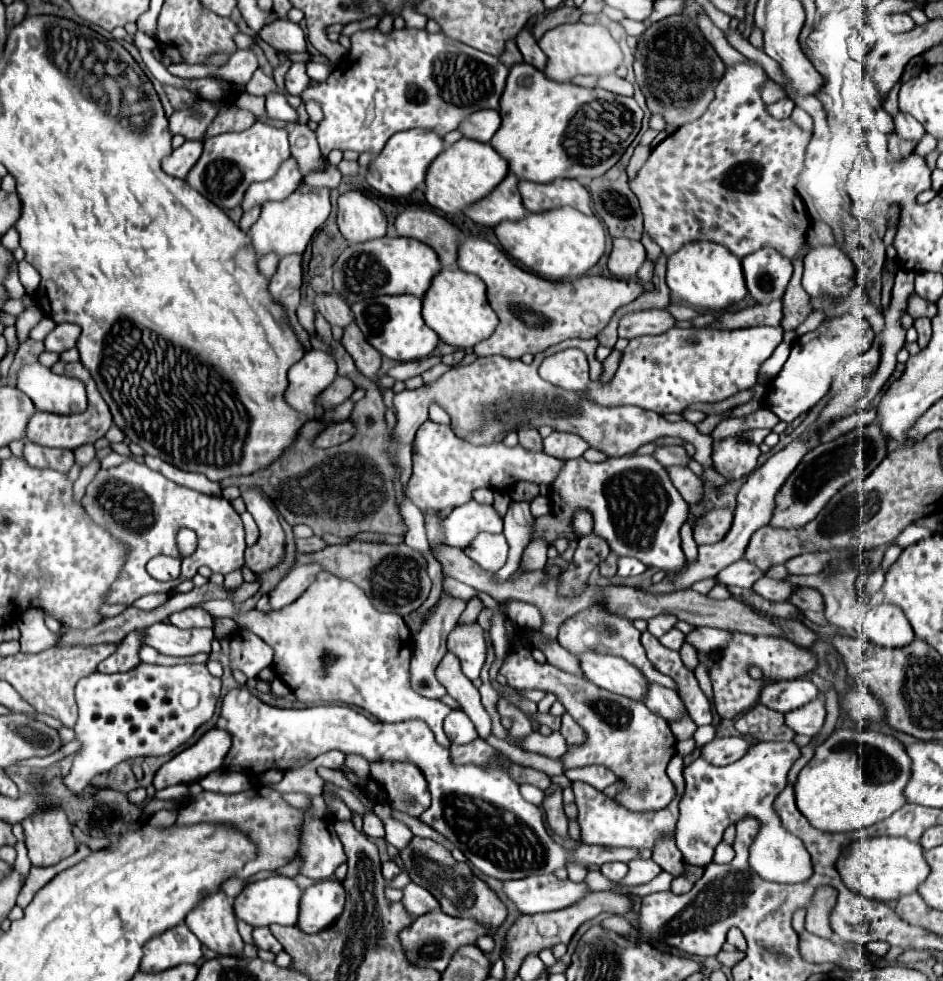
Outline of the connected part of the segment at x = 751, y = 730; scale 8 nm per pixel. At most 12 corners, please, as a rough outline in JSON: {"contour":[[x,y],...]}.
{"contour":[[761,703],[735,721],[757,741],[791,741],[783,713]]}

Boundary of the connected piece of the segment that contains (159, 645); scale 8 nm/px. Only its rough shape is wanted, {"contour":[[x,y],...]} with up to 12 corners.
{"contour":[[155,623],[145,643],[163,655],[211,653],[213,629]]}

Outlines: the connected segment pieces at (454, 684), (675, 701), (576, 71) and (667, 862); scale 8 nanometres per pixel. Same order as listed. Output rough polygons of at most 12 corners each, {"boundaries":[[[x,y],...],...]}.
{"boundaries":[[[447,653],[435,667],[437,681],[461,705],[481,739],[491,717],[477,687],[463,675],[459,659]],[[649,685],[645,705],[667,723],[687,709],[673,689]],[[559,25],[539,41],[545,75],[609,75],[623,53],[601,25]],[[659,837],[653,861],[671,875],[681,875],[685,863],[675,839]]]}

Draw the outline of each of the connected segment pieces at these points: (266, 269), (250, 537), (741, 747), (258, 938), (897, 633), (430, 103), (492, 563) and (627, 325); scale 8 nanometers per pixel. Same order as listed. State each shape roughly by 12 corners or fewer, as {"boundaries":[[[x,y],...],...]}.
{"boundaries":[[[275,253],[259,257],[259,269],[267,279],[275,275],[279,257]],[[243,513],[246,545],[257,543],[259,529],[251,513]],[[717,737],[701,759],[723,767],[747,753],[743,737]],[[269,927],[253,929],[253,939],[259,949],[275,955],[283,949],[271,935]],[[893,603],[869,609],[861,633],[875,645],[899,647],[915,633]],[[377,27],[319,101],[323,155],[377,155],[497,109],[509,69],[425,29]],[[479,533],[465,549],[487,571],[507,561],[505,535]],[[667,311],[627,313],[619,337],[661,335],[675,327]]]}

